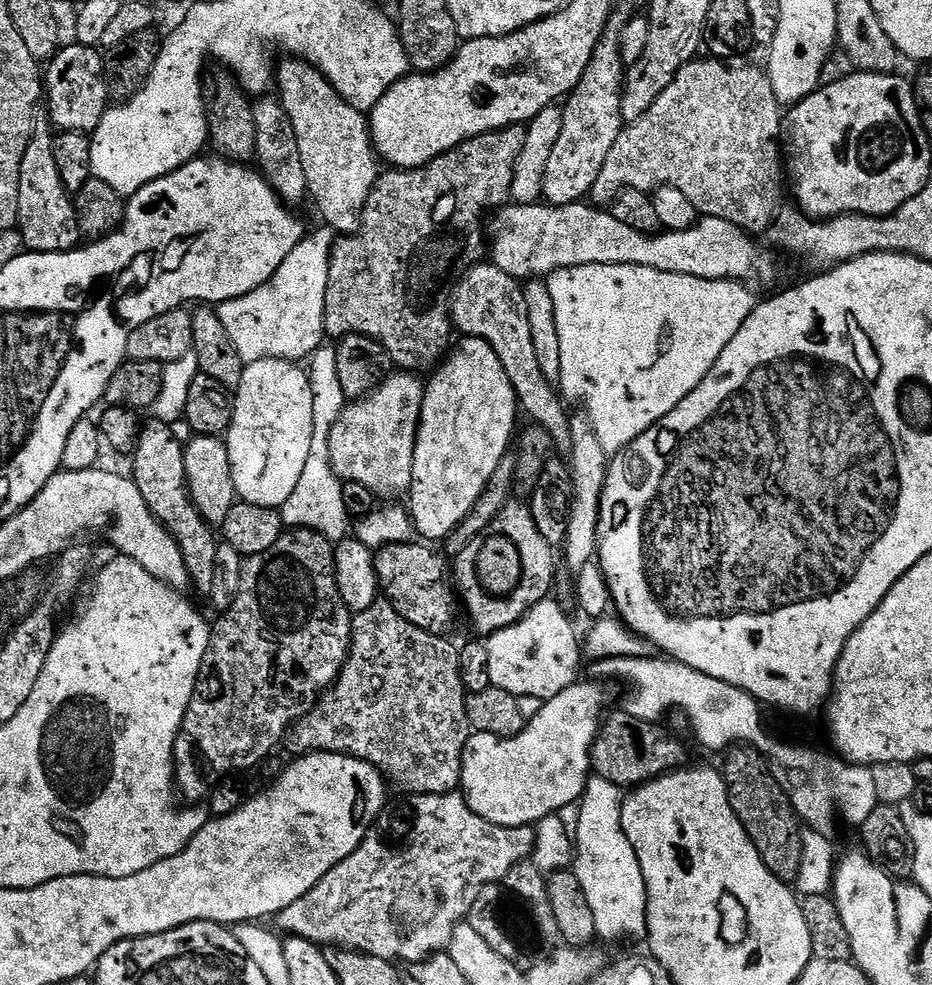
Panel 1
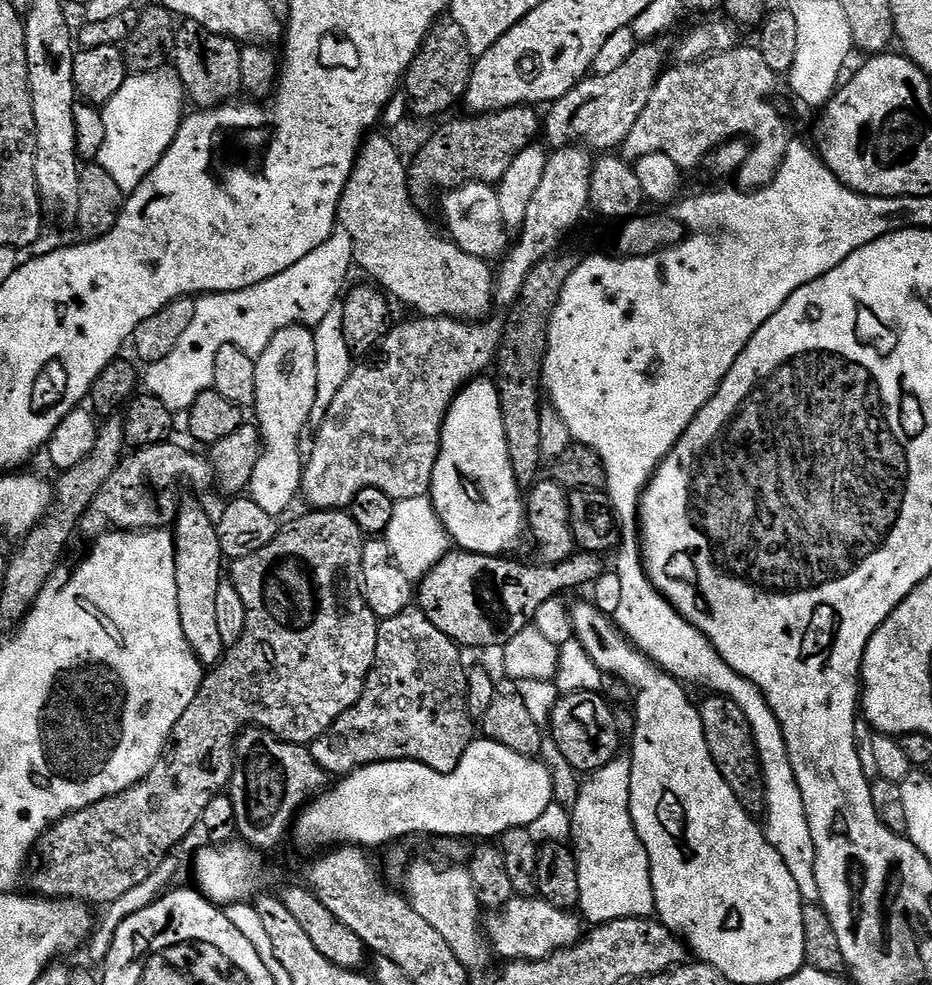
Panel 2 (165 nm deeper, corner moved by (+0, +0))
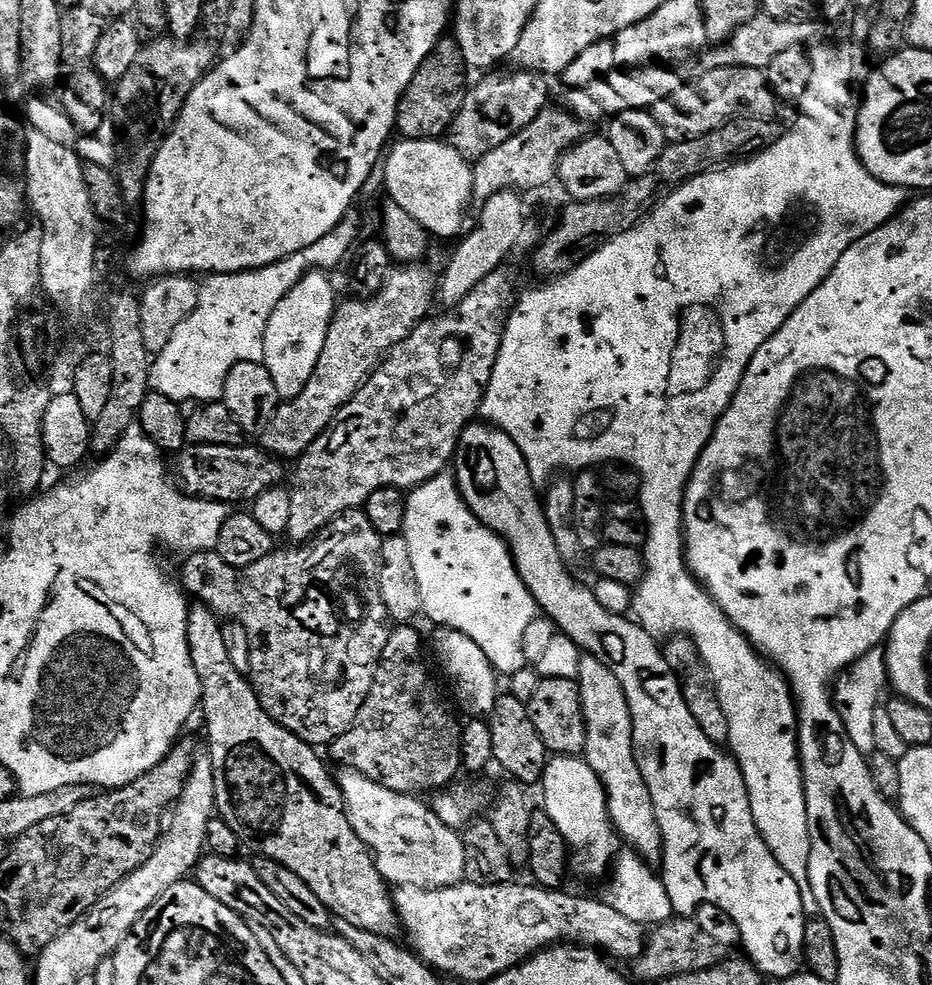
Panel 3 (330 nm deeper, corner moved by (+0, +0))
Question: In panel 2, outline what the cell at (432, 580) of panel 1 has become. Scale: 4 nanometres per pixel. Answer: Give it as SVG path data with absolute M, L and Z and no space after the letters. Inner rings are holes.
M449 550L436 565L429 570L423 580L418 584L418 607L450 638L459 644L461 649L468 648L496 648L503 649L504 645L514 638L514 634L522 634L535 621L538 614L538 606L542 602L557 599L560 592L568 592L571 588L584 588L595 584L599 576L604 575L606 565L605 557L599 552L572 553L568 560L564 560L555 566L539 566L535 568L532 564L523 564L516 558L505 558L504 556L483 556L477 552L465 552L463 550Z

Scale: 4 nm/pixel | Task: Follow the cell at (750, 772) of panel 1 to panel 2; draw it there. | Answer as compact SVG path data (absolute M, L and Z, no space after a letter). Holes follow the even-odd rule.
M715 694L705 695L698 707L702 718L702 730L706 734L706 746L710 746L710 758L714 758L714 766L718 766L718 774L726 778L726 786L734 790L734 798L742 802L742 806L753 816L759 817L766 808L766 786L762 766L758 758L756 743L750 731L750 722L746 722L746 714L728 696Z

